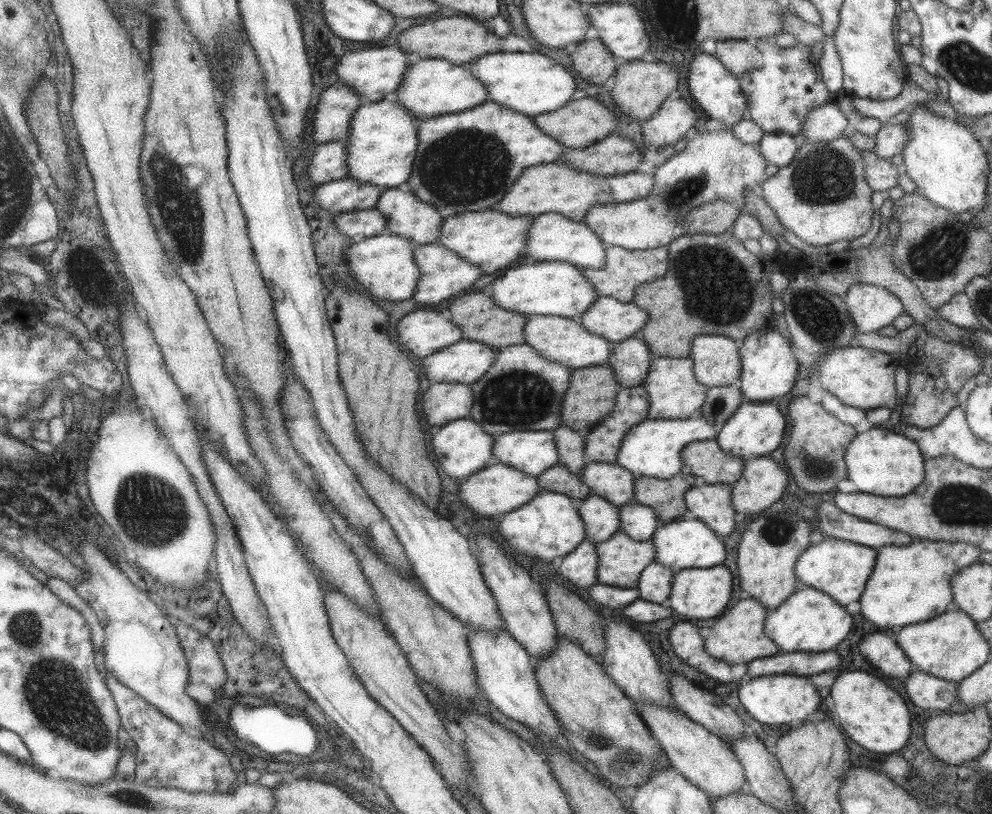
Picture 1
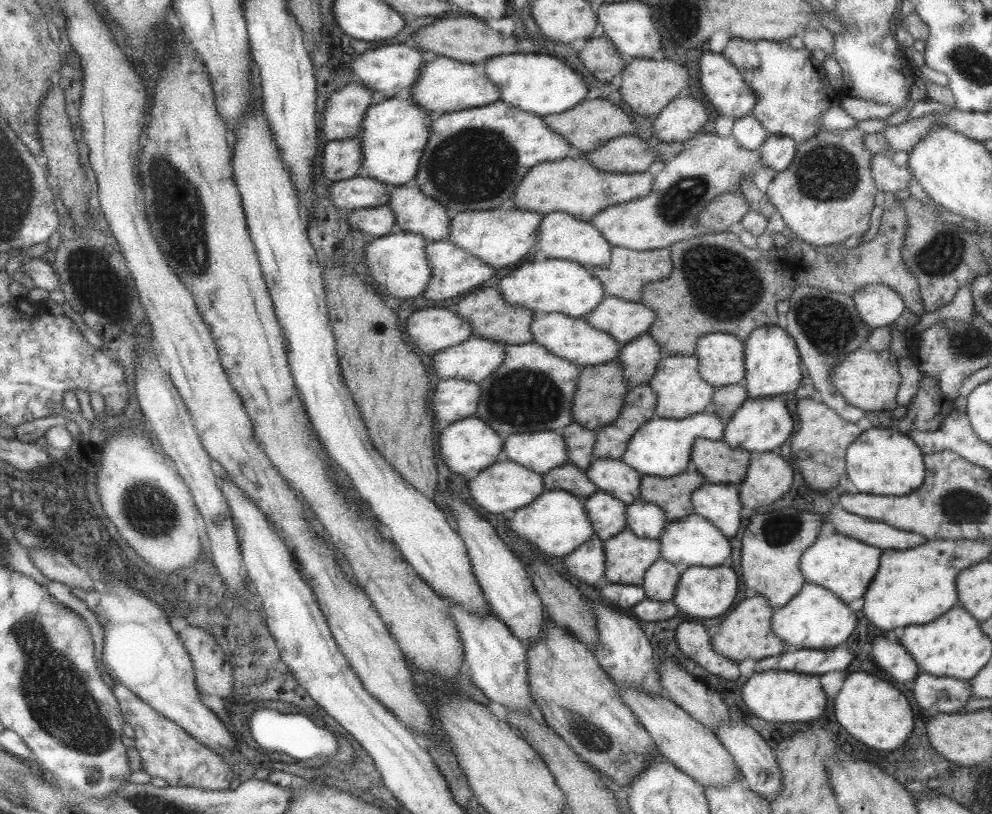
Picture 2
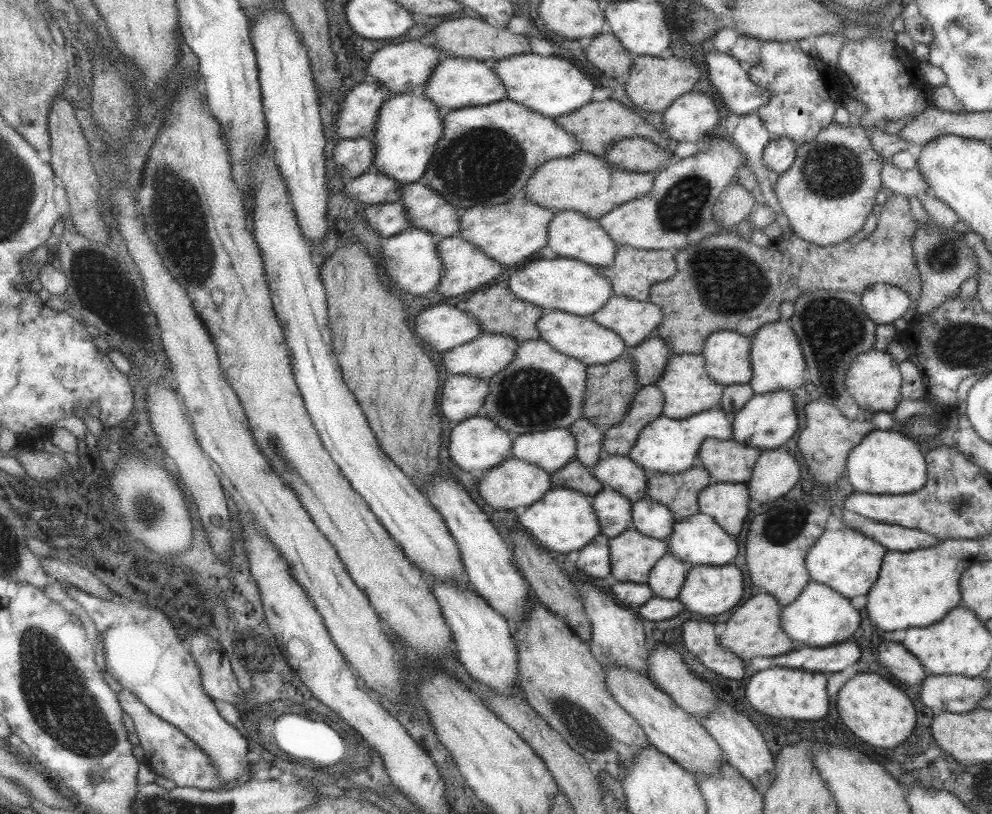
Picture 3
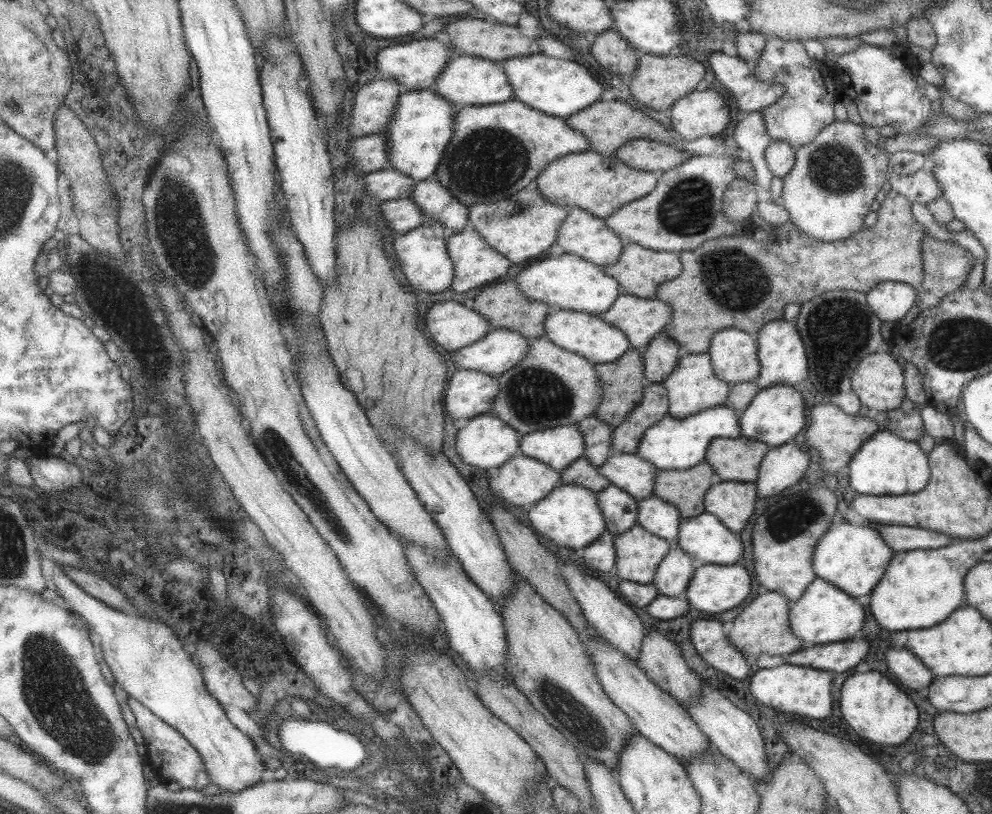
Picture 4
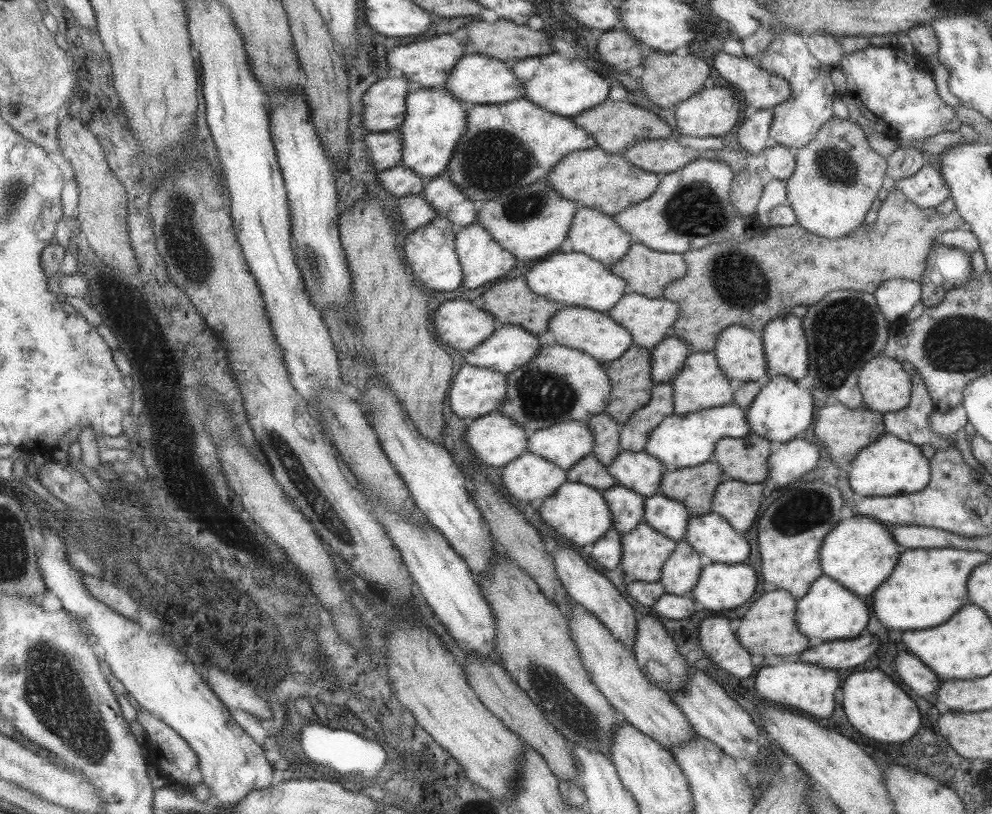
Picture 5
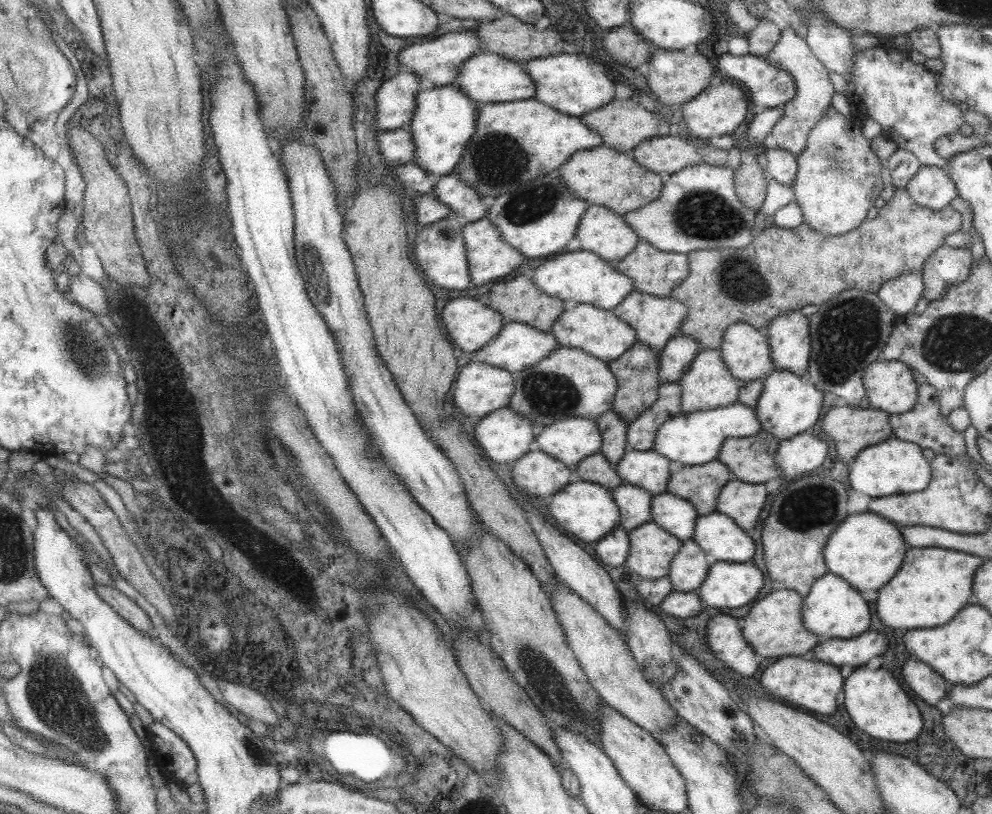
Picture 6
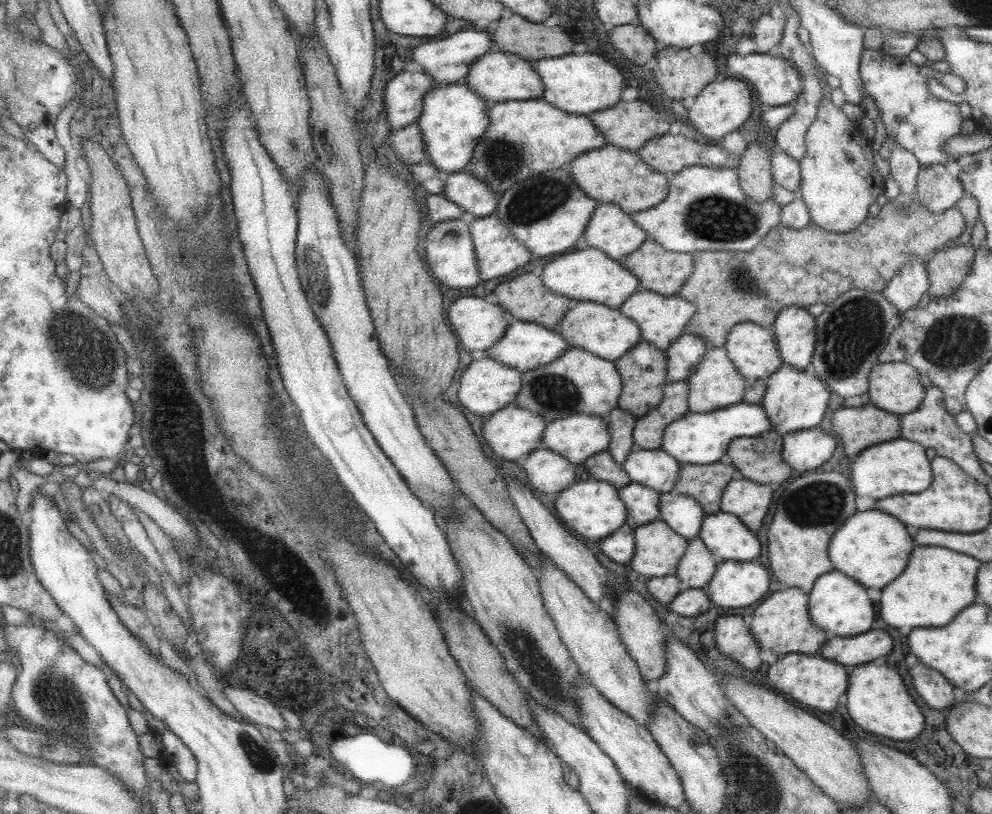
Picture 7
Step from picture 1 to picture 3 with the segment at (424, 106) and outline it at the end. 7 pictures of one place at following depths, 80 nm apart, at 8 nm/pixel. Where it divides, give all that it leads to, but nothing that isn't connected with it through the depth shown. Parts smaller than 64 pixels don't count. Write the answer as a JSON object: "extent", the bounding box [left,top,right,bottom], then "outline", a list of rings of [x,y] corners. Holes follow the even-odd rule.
{"extent":[421,56,506,111],"outline":[[[451,56],[435,63],[422,90],[421,95],[430,100],[441,111],[479,106],[499,102],[506,98],[505,87],[492,71],[491,62]]]}

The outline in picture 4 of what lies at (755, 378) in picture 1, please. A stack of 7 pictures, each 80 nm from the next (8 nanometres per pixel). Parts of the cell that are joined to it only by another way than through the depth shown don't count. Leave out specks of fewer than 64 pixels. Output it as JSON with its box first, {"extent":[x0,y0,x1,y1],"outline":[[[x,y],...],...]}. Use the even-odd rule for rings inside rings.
{"extent":[754,318,807,388],"outline":[[[783,318],[766,322],[756,336],[756,357],[759,363],[759,372],[754,383],[757,388],[767,388],[772,384],[799,384],[807,376],[807,358],[805,347],[794,321]]]}

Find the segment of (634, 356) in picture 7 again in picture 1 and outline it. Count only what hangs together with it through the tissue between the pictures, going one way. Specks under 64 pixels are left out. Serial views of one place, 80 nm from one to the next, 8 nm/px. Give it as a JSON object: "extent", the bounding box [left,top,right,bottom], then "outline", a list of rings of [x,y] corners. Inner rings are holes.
{"extent":[559,365,620,436],"outline":[[[608,365],[571,369],[567,390],[563,393],[559,407],[561,425],[569,426],[581,436],[585,436],[591,427],[600,424],[605,416],[609,416],[608,412],[611,412],[615,404],[615,393],[620,387]]]}

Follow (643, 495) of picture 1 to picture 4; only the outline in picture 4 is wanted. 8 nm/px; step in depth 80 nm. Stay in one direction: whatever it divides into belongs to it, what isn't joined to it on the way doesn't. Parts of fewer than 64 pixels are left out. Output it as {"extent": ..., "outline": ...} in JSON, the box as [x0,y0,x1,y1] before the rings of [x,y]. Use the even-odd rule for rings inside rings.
{"extent":[652,463,715,518],"outline":[[[697,463],[685,470],[658,471],[654,476],[652,494],[672,504],[680,518],[701,514],[705,491],[715,483],[711,467]]]}

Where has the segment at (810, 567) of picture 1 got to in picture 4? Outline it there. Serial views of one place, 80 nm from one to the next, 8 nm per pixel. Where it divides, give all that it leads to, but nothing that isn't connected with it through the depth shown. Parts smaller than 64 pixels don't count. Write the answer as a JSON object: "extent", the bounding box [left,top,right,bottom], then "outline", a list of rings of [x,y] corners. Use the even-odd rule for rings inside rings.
{"extent":[811,522,893,597],"outline":[[[843,522],[843,528],[829,528],[817,540],[811,555],[811,568],[817,578],[826,580],[841,592],[852,597],[865,596],[871,594],[879,582],[892,554],[893,550],[869,524],[855,526]]]}

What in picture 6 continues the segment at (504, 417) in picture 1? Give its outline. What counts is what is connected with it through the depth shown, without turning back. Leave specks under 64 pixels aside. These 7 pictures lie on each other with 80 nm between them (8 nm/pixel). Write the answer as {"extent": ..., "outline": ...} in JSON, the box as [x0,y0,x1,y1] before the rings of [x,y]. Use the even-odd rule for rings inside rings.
{"extent":[509,347,616,426],"outline":[[[555,347],[547,356],[531,366],[512,373],[513,394],[509,408],[539,426],[561,419],[581,417],[595,420],[612,408],[616,391],[615,375],[604,360],[599,360],[577,347]]]}

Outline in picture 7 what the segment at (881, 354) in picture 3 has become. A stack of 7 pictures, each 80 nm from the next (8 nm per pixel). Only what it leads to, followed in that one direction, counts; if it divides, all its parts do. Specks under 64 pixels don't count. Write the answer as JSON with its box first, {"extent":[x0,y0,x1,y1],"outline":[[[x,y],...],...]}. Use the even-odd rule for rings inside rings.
{"extent":[867,361,924,415],"outline":[[[901,361],[877,363],[867,375],[869,404],[900,415],[913,412],[924,397],[918,372]]]}

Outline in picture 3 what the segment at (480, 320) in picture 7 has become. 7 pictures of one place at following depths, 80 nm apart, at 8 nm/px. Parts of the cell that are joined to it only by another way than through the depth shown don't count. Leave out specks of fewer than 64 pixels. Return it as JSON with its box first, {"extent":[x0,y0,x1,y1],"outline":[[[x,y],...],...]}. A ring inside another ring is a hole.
{"extent":[414,304,482,353],"outline":[[[454,304],[425,308],[414,317],[414,325],[416,337],[426,348],[431,347],[438,353],[465,344],[482,332],[478,322]]]}

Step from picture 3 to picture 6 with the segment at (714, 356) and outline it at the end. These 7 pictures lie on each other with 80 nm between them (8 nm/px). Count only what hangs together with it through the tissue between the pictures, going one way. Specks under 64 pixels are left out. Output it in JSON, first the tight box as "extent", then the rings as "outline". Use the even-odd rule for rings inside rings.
{"extent":[719,322,775,383],"outline":[[[746,322],[729,323],[719,349],[727,370],[741,383],[764,380],[775,369],[765,332]]]}

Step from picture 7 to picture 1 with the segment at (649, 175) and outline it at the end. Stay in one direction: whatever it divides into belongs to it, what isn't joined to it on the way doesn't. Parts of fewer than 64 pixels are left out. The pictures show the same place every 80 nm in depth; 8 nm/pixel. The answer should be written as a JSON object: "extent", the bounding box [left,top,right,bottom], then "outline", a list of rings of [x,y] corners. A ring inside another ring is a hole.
{"extent":[493,162,654,222],"outline":[[[553,162],[522,170],[521,176],[503,193],[503,198],[493,209],[511,217],[533,218],[553,212],[569,220],[582,222],[589,207],[643,199],[652,191],[653,184],[654,179],[647,174],[627,172],[613,177],[596,176],[573,171],[567,165]]]}

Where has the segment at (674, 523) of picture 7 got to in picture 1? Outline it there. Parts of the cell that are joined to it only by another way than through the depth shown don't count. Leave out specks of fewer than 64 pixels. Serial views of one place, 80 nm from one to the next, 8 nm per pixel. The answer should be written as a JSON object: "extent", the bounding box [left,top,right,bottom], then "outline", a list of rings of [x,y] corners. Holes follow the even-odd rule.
{"extent":[618,501,661,541],"outline":[[[636,501],[618,507],[619,530],[631,540],[647,541],[661,524],[652,508]]]}

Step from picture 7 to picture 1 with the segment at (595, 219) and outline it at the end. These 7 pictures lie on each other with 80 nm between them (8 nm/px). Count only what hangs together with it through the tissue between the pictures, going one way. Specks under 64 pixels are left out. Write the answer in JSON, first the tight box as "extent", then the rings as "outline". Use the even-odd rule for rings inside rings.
{"extent":[523,212,604,269],"outline":[[[549,212],[533,217],[524,236],[523,254],[533,256],[537,261],[563,261],[579,269],[598,269],[604,265],[604,248],[603,242],[585,223]]]}

